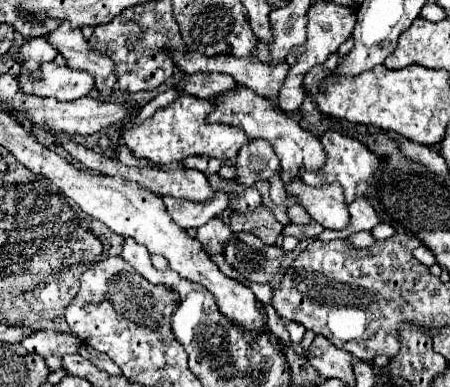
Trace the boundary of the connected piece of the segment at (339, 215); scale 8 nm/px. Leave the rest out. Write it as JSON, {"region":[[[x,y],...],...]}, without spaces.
{"region":[[[283,174],[283,182],[287,182],[287,190],[299,194],[301,206],[311,214],[315,222],[323,228],[343,230],[349,226],[351,216],[345,204],[345,194],[339,184],[331,186],[307,186],[301,180],[291,180],[289,174]]]}

